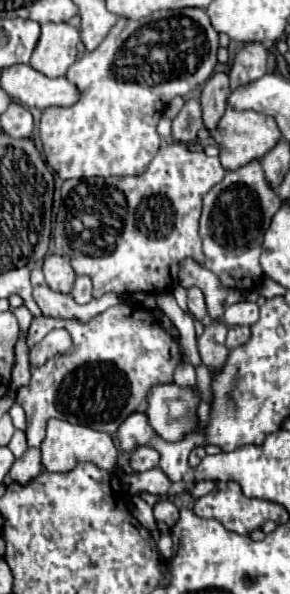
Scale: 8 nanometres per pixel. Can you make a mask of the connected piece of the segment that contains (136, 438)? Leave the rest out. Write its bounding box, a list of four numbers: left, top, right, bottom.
[117,413,153,451]

